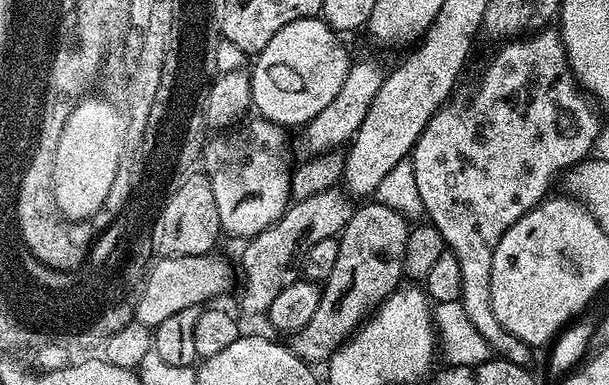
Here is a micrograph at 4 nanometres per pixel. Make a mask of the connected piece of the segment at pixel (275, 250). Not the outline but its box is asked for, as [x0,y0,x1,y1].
[238,187,353,313]

